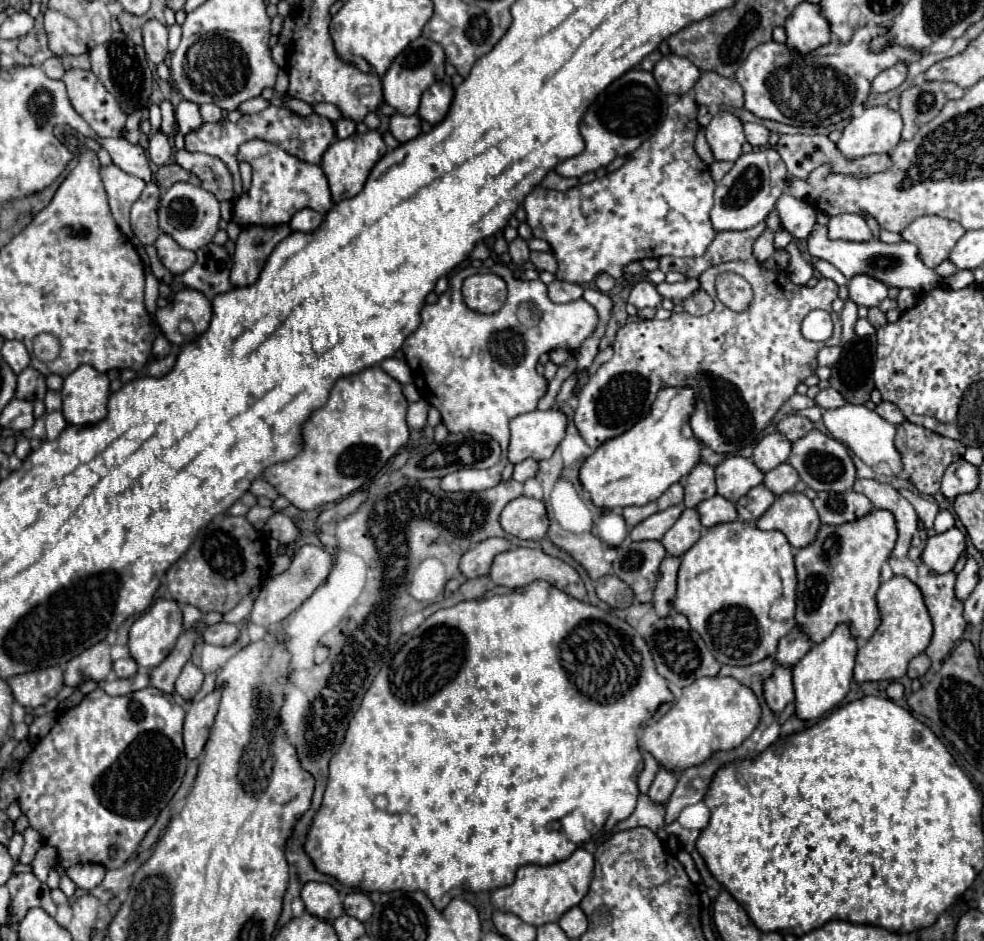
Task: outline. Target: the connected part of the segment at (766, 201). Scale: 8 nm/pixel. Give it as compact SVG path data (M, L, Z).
M772 147L754 149L750 153L740 155L734 167L728 171L728 175L718 183L722 191L714 193L714 207L710 213L714 229L716 231L742 231L764 221L770 215L770 211L774 211L778 197L784 193L786 175L788 171L784 167L784 161Z

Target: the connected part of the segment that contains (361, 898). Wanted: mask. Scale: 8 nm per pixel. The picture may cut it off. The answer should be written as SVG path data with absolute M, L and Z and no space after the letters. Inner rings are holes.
M352 891L344 897L344 911L350 915L350 917L356 917L360 921L366 921L370 919L374 907L372 907L372 901L366 893L362 891Z

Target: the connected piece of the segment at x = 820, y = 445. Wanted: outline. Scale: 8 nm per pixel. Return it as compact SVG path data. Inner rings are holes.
M812 429L808 435L796 439L796 443L792 443L792 453L788 457L788 463L798 471L800 479L814 491L844 493L844 491L852 489L854 479L856 479L856 469L848 455L846 445L820 433L818 429Z

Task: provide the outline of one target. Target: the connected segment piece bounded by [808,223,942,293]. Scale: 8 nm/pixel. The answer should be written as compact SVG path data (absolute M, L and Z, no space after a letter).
M816 223L810 237L808 237L808 253L816 259L824 259L828 263L832 263L838 271L844 273L844 277L854 277L858 273L866 273L870 277L876 277L880 281L884 281L890 287L902 289L902 287L910 287L916 293L920 291L930 291L936 285L942 283L942 279L936 275L934 269L926 267L916 255L918 249L912 243L896 243L896 245L888 245L882 241L866 241L866 243L850 243L850 241L832 241L828 239L828 227Z

